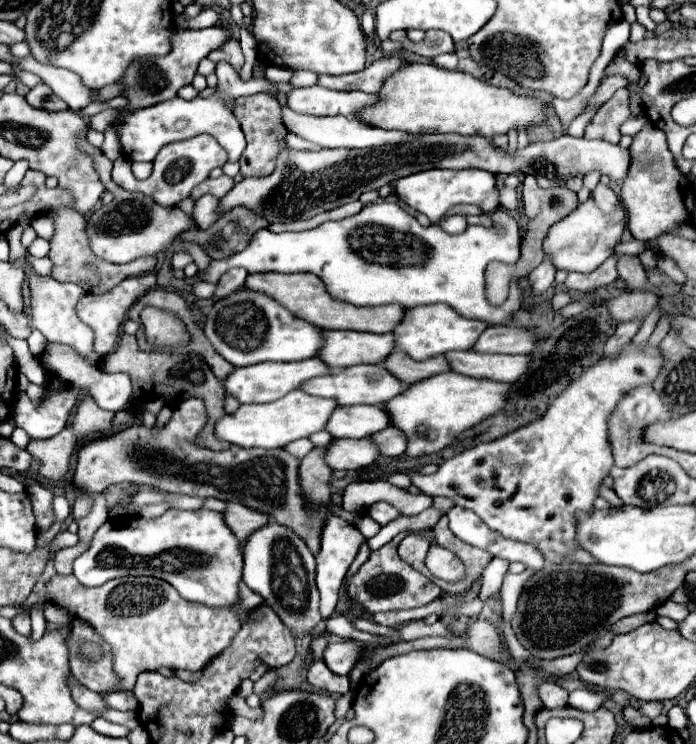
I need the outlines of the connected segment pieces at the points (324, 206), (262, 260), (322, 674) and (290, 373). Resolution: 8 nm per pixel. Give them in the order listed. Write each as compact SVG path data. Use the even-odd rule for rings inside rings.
M424 134L418 136L412 144L384 146L384 148L362 148L362 150L284 150L276 156L276 170L264 178L244 178L238 182L222 200L222 210L230 210L234 206L248 206L256 214L262 214L270 222L290 222L290 220L306 220L320 212L334 210L348 202L358 200L362 192L380 190L386 184L392 184L408 174L416 174L430 168L480 168L492 174L532 174L538 178L542 188L552 188L556 184L564 184L570 174L586 174L590 170L600 170L602 174L622 180L628 172L630 154L610 142L604 140L586 140L572 138L568 134L548 140L548 142L532 142L524 148L516 148L514 152L504 152L496 148L484 136L460 136L460 134Z
M376 202L370 206L364 206L358 214L348 216L344 220L328 220L312 230L304 232L282 232L274 234L270 230L260 230L252 236L248 248L244 248L238 254L232 254L222 260L212 260L206 270L200 270L198 276L206 282L217 284L222 274L230 268L242 266L250 274L252 272L312 272L324 280L324 286L328 288L328 294L332 298L344 300L348 304L356 306L382 306L382 304L400 304L404 308L422 306L422 304L436 304L444 302L450 304L460 316L464 318L476 318L484 320L488 324L506 324L520 308L522 291L518 281L512 280L509 284L508 298L500 306L490 306L484 296L484 270L488 262L500 260L506 264L516 264L520 258L520 232L518 224L512 216L508 216L504 210L490 214L494 220L494 226L468 226L462 234L448 234L440 228L440 224L432 224L428 228L422 228L414 216L404 212L394 202Z
M322 660L312 662L312 666L308 668L308 684L314 690L326 692L326 694L332 694L332 696L342 696L342 694L346 694L350 690L348 676L332 674Z
M308 358L302 362L264 362L264 364L252 364L244 368L236 368L226 380L224 380L224 390L226 394L234 396L240 404L250 404L250 402L274 402L282 398L284 394L296 390L302 382L322 376L330 372L326 364L322 364L316 358Z

